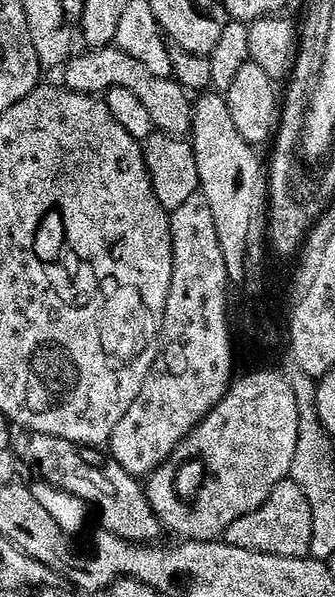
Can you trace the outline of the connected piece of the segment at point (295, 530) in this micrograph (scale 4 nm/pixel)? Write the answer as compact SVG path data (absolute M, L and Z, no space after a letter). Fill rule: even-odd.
M285 479L273 487L268 499L255 510L233 519L224 532L224 540L240 547L259 549L262 553L304 557L310 552L313 534L312 507L308 495L293 479Z

